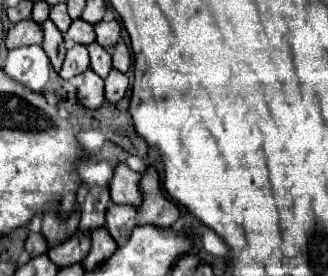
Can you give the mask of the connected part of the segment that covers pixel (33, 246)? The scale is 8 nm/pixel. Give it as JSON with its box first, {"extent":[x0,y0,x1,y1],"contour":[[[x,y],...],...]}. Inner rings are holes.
{"extent":[26,234,46,258],"contour":[[[30,234],[28,236],[28,240],[26,240],[26,252],[34,258],[34,256],[38,256],[38,254],[46,254],[46,246],[44,246],[44,238],[40,238],[40,234]]]}

